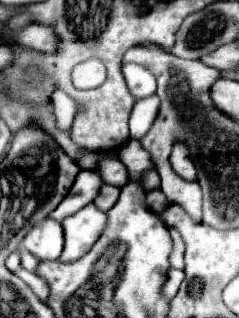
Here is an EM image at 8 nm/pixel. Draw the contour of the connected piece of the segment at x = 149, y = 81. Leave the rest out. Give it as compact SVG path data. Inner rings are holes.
M123 64L121 72L123 72L127 88L135 96L135 100L143 100L143 98L149 98L149 96L155 94L155 88L157 88L155 78L145 66L141 66L141 64Z

